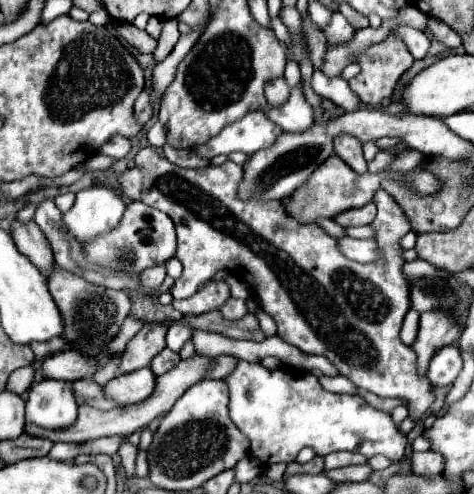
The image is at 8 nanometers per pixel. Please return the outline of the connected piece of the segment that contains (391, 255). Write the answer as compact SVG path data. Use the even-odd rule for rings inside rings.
M152 147L142 149L134 157L134 161L136 167L120 175L118 187L124 197L156 207L174 221L178 235L176 257L184 265L184 271L180 279L176 279L172 289L174 299L186 299L194 295L198 287L210 281L220 269L236 271L252 289L256 289L262 309L276 321L278 337L282 341L298 347L304 353L324 355L340 371L340 375L348 377L360 389L366 389L378 397L404 399L410 419L422 419L422 415L434 403L434 387L428 377L422 377L418 373L416 353L412 353L412 347L404 345L398 337L404 315L410 309L410 281L402 269L406 259L402 257L404 249L400 245L402 237L410 231L410 223L404 217L400 205L384 189L380 189L374 197L377 215L372 222L382 257L372 263L356 263L340 255L340 251L336 249L336 239L316 223L300 223L296 217L292 217L284 209L282 201L268 203L256 199L240 199L238 185L242 183L244 169L232 161L226 161L224 165L208 165L204 169L182 169L170 163Z

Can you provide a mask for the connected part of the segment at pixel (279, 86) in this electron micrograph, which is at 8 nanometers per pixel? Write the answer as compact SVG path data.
M284 77L272 79L272 83L266 83L264 91L266 91L266 101L270 107L282 107L290 95L290 89L288 89Z

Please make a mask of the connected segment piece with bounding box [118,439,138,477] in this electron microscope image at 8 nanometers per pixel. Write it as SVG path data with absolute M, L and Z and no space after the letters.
M124 439L122 445L120 445L120 449L118 449L118 453L122 457L122 465L126 469L126 477L134 477L132 469L134 469L134 461L136 461L136 451L138 451L138 447L132 445L132 443L128 443L128 439Z

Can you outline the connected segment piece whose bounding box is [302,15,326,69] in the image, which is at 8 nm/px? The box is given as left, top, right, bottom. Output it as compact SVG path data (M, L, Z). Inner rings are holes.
M304 15L304 31L308 35L308 45L310 45L310 59L314 63L314 67L318 69L320 63L322 63L322 57L324 57L324 51L326 51L326 37L322 31L314 29L310 23L308 23L308 17Z

